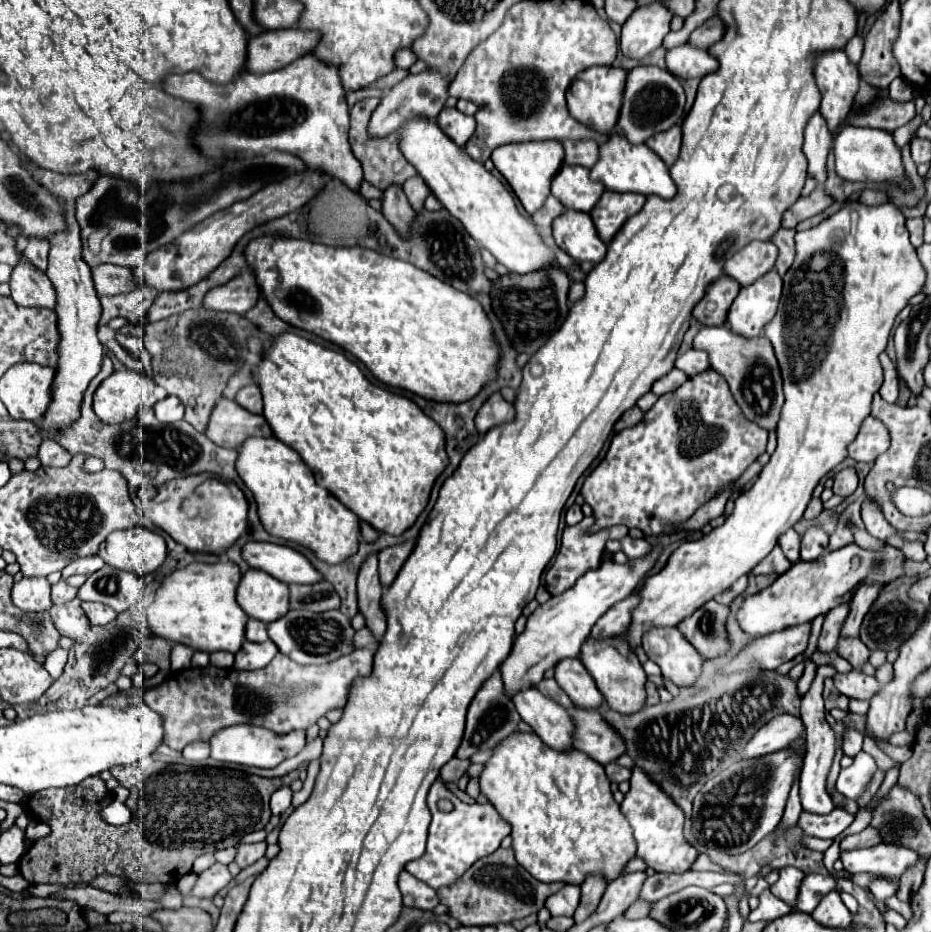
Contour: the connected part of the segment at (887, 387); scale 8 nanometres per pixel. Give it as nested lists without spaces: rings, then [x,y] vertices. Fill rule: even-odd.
[[[881,353],[881,365],[883,365],[883,371],[885,371],[885,381],[879,389],[881,397],[889,403],[895,403],[897,401],[897,395],[899,395],[899,377],[897,377],[897,369],[893,365],[893,361],[887,357],[887,353]]]

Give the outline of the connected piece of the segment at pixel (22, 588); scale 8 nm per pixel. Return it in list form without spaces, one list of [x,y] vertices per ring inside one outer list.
[[[45,577],[37,579],[21,579],[19,583],[13,585],[11,597],[13,603],[23,609],[23,611],[49,611],[51,609],[51,597],[49,597],[51,585]]]

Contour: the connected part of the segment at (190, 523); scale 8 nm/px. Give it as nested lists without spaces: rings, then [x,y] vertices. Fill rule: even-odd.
[[[201,473],[173,479],[157,487],[157,495],[142,510],[159,529],[189,551],[219,553],[231,547],[247,531],[247,499],[233,483],[217,475]]]

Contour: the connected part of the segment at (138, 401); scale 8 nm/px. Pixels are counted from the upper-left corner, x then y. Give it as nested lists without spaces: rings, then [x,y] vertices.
[[[113,371],[95,391],[93,409],[103,423],[133,419],[149,397],[147,377],[141,371]]]

